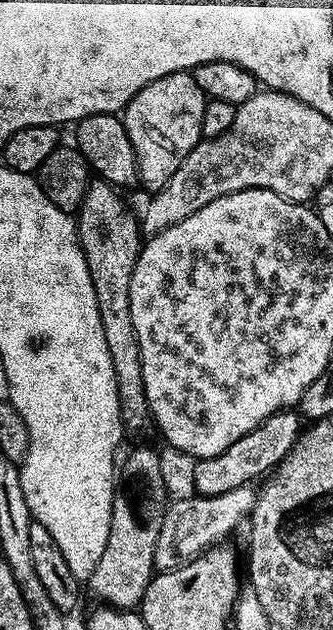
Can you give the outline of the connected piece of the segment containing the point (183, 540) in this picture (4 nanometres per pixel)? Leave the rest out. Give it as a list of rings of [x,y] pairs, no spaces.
[[[245,485],[224,494],[190,494],[187,498],[174,503],[172,501],[165,509],[162,529],[159,530],[159,539],[155,544],[154,569],[168,571],[170,568],[178,568],[200,556],[209,547],[226,541],[229,538],[227,536],[252,515],[256,493],[252,485]]]

